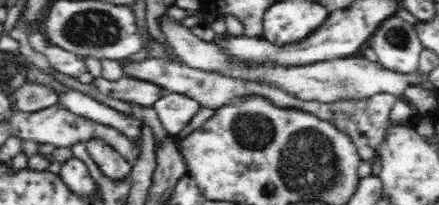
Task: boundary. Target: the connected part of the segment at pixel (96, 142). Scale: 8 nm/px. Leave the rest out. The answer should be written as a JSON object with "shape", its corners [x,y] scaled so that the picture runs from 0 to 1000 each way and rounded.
{"shape":[[[210,668],[194,707],[200,751],[246,868],[271,888],[296,859],[301,790],[289,785],[235,673]]]}

